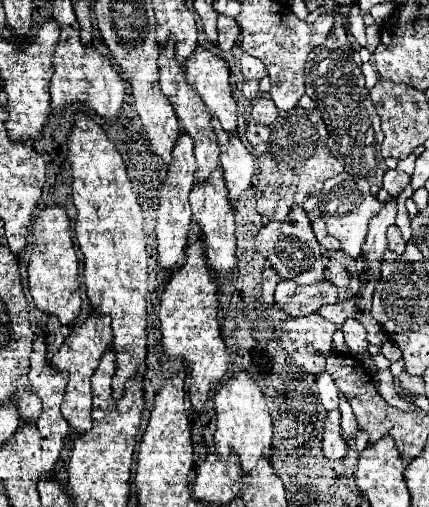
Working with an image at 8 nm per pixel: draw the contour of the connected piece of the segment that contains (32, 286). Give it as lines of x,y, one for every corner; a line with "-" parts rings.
59,206
41,210
33,222
31,236
31,260
29,260
29,292
35,306
51,316
57,316
63,326
71,326
81,310
79,290
79,260
71,242
71,222
67,212

